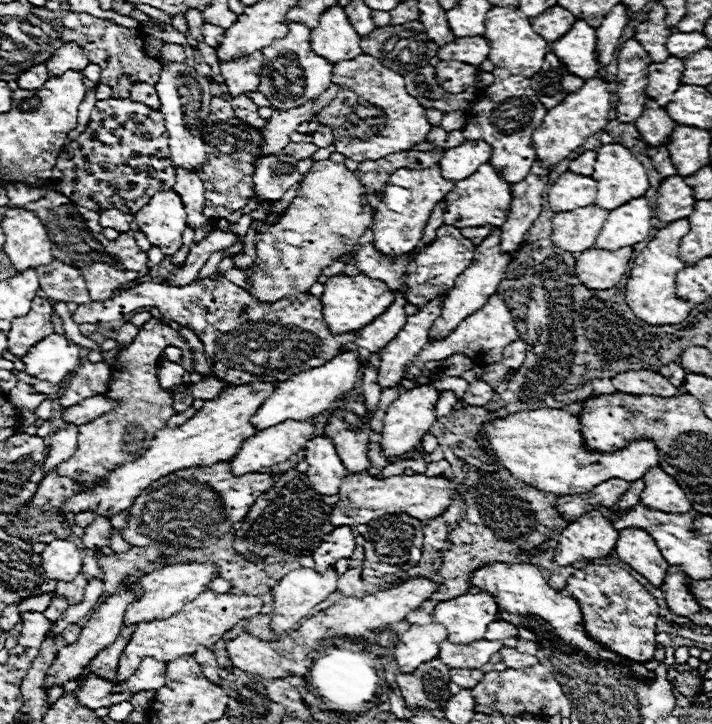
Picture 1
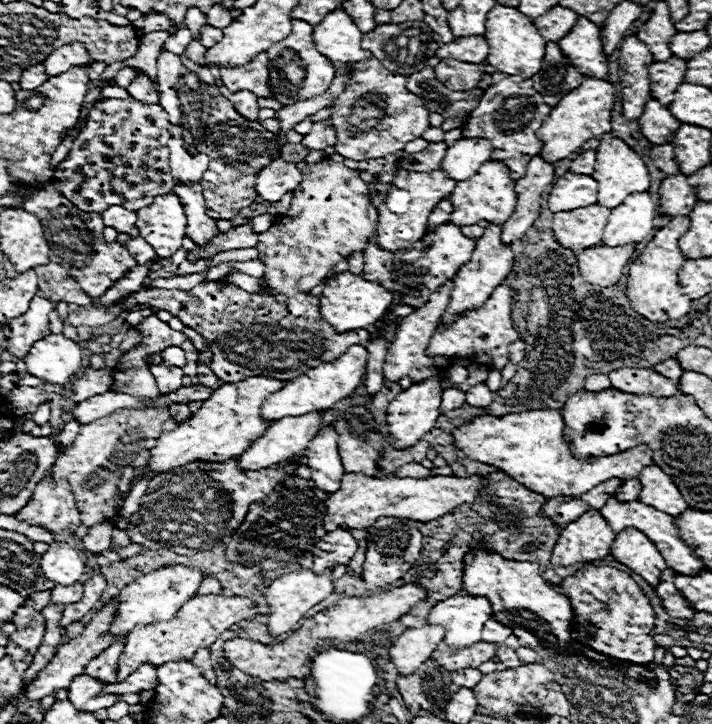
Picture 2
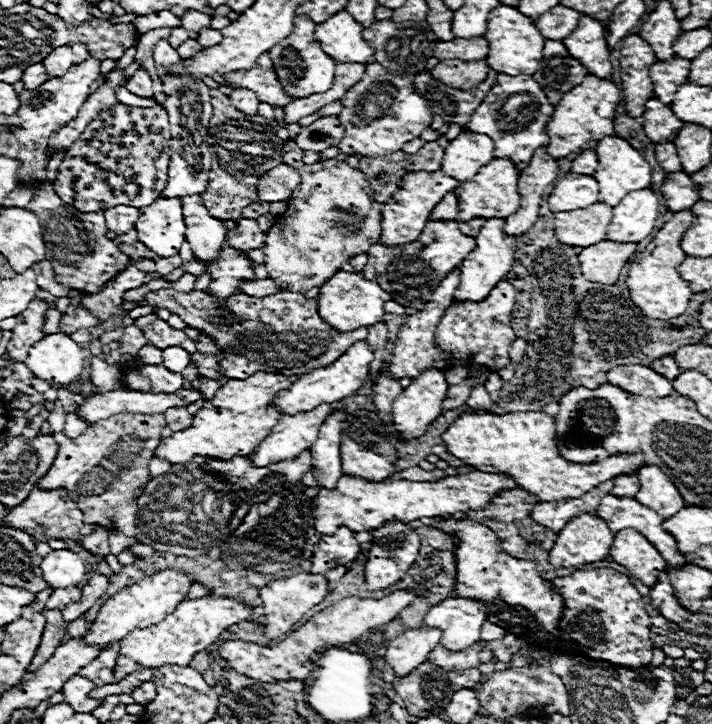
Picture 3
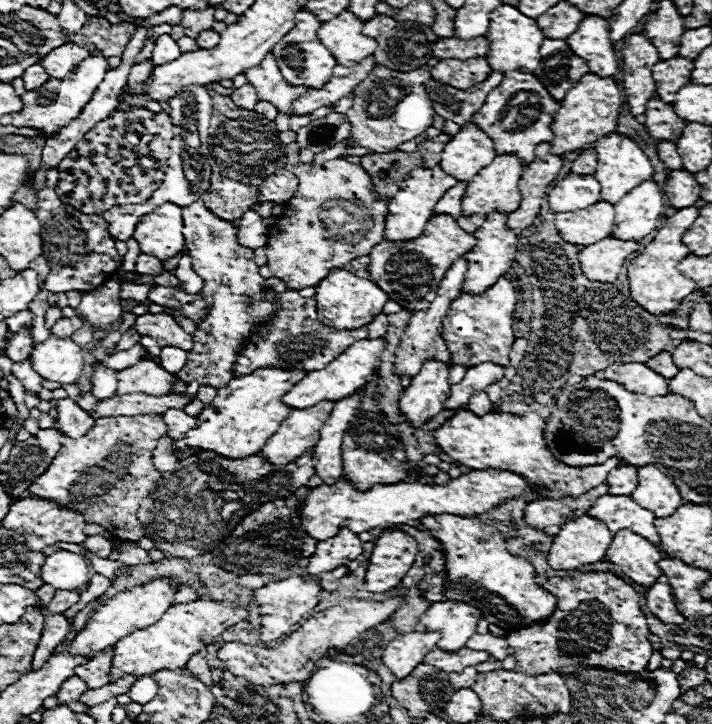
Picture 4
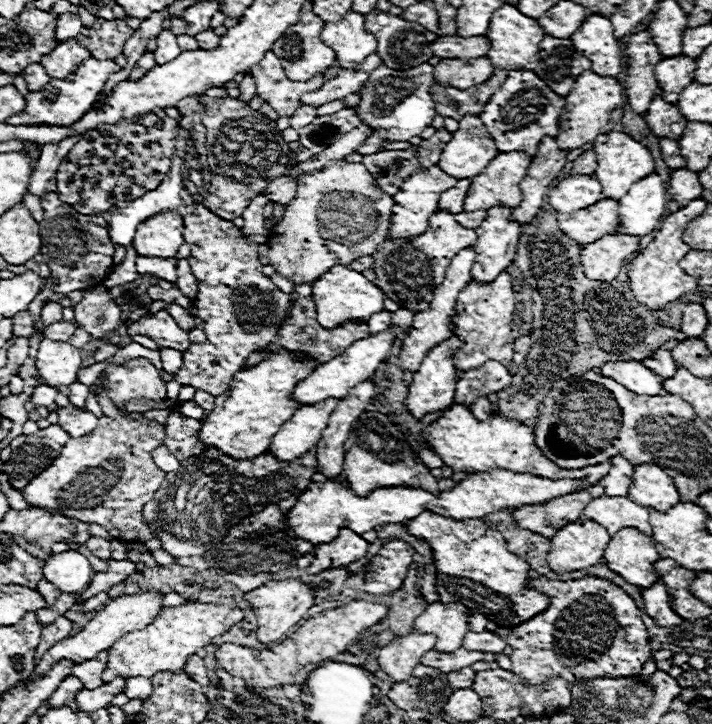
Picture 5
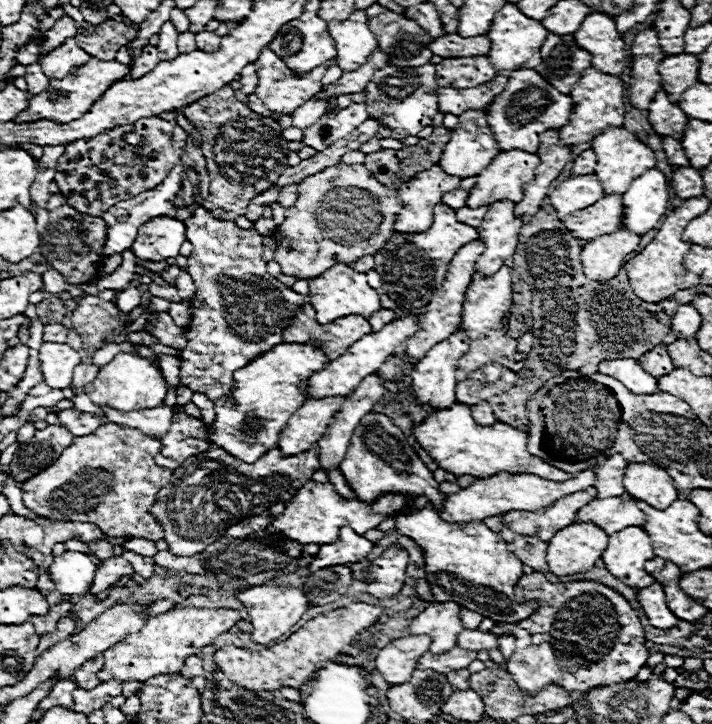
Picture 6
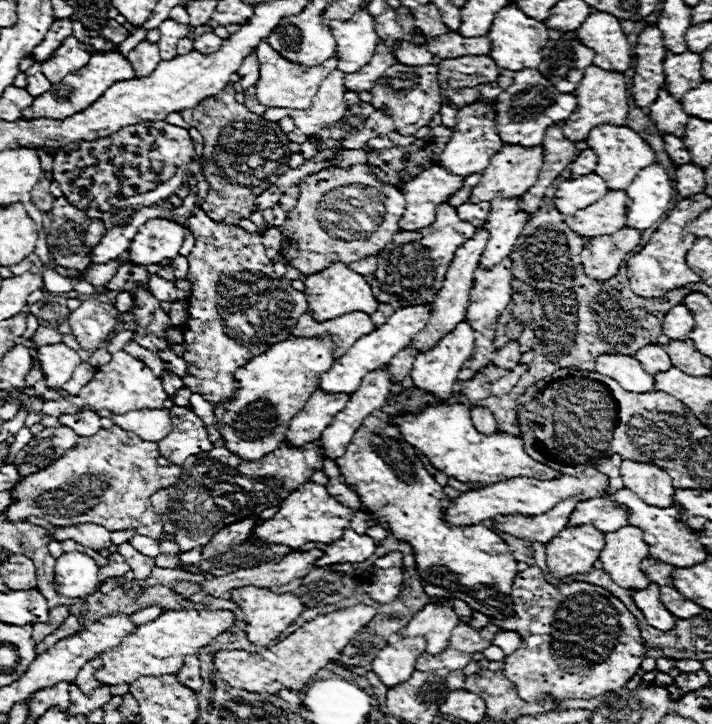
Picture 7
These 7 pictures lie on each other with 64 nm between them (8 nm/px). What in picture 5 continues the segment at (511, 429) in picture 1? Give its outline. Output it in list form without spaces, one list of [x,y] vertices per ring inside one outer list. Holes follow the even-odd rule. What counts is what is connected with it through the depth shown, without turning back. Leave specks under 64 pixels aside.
[[[452,406],[444,410],[444,416],[438,418],[434,424],[426,426],[422,436],[430,442],[430,448],[444,460],[446,466],[458,472],[474,474],[474,472],[486,472],[494,468],[504,468],[504,470],[518,470],[522,474],[538,474],[540,478],[558,478],[558,480],[584,480],[584,484],[574,490],[580,492],[584,488],[590,488],[598,484],[602,476],[608,474],[610,470],[610,460],[604,464],[596,466],[586,466],[578,470],[566,470],[550,462],[536,446],[534,442],[534,426],[526,426],[522,422],[510,420],[506,416],[494,414],[494,418],[488,418],[486,422],[478,422],[474,414],[466,406]]]

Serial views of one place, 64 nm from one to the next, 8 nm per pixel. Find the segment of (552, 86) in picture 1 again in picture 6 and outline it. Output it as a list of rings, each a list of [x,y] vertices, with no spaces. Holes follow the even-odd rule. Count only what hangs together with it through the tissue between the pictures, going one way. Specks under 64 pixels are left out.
[[[550,34],[550,38],[542,44],[542,64],[538,64],[536,70],[558,92],[570,94],[582,72],[592,66],[590,58],[592,56],[586,50],[576,46],[574,36]]]

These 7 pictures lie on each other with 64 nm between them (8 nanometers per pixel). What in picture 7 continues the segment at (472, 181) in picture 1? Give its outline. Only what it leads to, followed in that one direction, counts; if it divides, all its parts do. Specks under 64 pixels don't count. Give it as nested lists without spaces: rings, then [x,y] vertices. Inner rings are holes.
[[[502,146],[502,150],[490,160],[490,166],[482,172],[482,178],[480,178],[478,186],[474,186],[474,190],[470,194],[470,202],[472,204],[492,202],[498,196],[502,196],[502,198],[520,198],[538,180],[538,170],[542,168],[542,164],[544,164],[542,146],[534,146],[534,148]]]

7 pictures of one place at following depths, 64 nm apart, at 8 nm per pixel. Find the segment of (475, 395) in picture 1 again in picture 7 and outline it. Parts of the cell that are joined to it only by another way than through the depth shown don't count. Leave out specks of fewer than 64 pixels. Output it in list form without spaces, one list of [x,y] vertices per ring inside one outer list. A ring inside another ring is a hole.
[[[472,406],[472,422],[484,434],[492,434],[492,432],[498,430],[492,412],[488,408],[484,408],[484,406]]]

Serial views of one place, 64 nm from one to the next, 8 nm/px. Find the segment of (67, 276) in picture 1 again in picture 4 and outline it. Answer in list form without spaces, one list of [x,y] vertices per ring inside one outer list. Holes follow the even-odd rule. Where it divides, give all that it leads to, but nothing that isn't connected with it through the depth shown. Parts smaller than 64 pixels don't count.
[[[43,256],[36,258],[36,260],[30,264],[30,269],[38,272],[38,280],[40,280],[40,282],[44,282],[46,276],[48,276],[48,272],[50,272],[50,266],[48,266],[48,262],[46,262],[46,258]]]

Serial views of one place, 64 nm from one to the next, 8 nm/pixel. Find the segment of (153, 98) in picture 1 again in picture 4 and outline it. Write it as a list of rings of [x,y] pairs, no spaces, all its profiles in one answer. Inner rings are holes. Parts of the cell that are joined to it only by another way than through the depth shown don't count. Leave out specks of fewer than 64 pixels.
[[[150,60],[132,66],[130,78],[128,78],[128,88],[134,92],[146,92],[146,80],[150,78],[152,68],[154,68],[154,64]]]

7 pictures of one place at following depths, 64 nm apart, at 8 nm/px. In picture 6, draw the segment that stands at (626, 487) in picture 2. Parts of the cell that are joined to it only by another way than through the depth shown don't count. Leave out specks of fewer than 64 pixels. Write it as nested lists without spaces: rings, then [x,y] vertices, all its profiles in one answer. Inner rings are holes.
[[[612,456],[608,462],[598,468],[596,474],[596,488],[598,496],[622,496],[624,494],[624,472],[628,462],[622,456]]]

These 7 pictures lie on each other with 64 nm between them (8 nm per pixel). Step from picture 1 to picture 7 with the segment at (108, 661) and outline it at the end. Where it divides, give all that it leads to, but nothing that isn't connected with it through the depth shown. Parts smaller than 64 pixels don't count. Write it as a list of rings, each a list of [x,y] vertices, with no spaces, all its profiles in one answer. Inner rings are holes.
[[[94,660],[94,662],[86,662],[86,666],[82,666],[82,670],[78,672],[78,678],[74,680],[74,684],[82,690],[82,692],[90,692],[90,690],[94,690],[94,688],[98,688],[100,686],[100,682],[94,678],[94,672],[100,668],[100,662],[98,660]],[[94,662],[98,664],[98,666],[94,666]]]

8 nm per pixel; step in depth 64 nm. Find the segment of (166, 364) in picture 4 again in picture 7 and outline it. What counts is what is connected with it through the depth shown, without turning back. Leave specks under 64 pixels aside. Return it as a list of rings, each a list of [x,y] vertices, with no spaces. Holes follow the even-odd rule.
[[[164,370],[164,374],[162,374],[162,386],[164,386],[164,390],[166,390],[166,394],[170,394],[170,396],[174,396],[176,394],[176,390],[180,390],[184,384],[182,384],[182,380],[172,372],[172,370]]]

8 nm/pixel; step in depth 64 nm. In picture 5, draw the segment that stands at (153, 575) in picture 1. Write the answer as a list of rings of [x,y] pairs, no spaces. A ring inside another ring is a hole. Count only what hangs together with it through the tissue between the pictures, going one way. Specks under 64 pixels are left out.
[[[136,592],[136,594],[124,594],[124,596],[118,596],[118,598],[110,600],[100,612],[94,614],[94,618],[84,626],[82,632],[78,632],[78,634],[74,634],[74,636],[58,642],[54,648],[50,648],[42,656],[40,664],[32,672],[32,678],[42,676],[46,670],[50,670],[50,666],[54,662],[58,662],[62,658],[72,660],[72,662],[82,662],[82,660],[96,658],[98,652],[108,650],[118,638],[126,636],[128,632],[146,628],[162,612],[162,600],[164,600],[164,594],[160,594],[160,592]]]

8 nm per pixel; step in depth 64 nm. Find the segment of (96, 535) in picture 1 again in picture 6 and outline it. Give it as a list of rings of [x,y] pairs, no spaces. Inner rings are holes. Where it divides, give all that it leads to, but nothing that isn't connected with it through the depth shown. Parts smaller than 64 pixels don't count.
[[[94,540],[94,542],[86,544],[86,546],[88,546],[88,548],[92,550],[92,554],[94,554],[96,558],[100,558],[100,560],[106,560],[106,558],[112,556],[112,544],[106,542],[106,540]]]

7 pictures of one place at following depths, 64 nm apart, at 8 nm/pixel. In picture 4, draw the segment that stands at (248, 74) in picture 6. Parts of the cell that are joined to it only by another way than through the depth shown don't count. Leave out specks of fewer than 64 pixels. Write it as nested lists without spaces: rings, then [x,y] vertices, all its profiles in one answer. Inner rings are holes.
[[[244,84],[242,88],[238,88],[238,90],[234,90],[234,94],[230,96],[232,98],[232,102],[236,104],[236,106],[240,106],[240,108],[248,108],[248,110],[254,110],[254,106],[256,106],[256,102],[258,102],[258,98],[256,98],[256,94],[254,94],[254,88],[250,86],[250,84]]]

